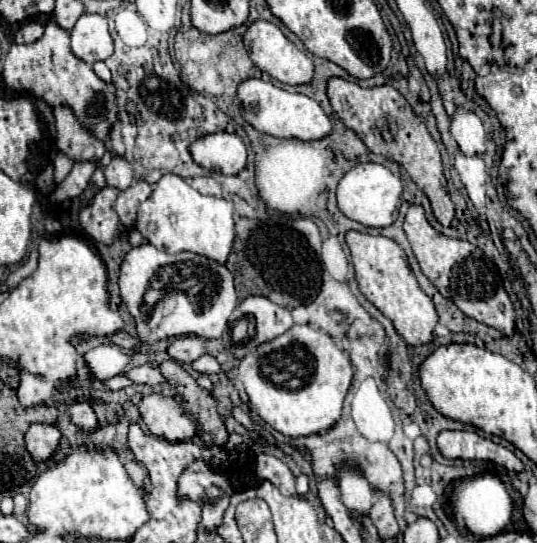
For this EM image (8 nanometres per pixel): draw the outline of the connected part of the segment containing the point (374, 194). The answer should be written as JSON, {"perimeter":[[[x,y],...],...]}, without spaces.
{"perimeter":[[[359,163],[355,165],[337,185],[337,205],[341,213],[365,227],[387,227],[397,219],[401,203],[401,179],[393,175],[385,165],[379,163]]]}

